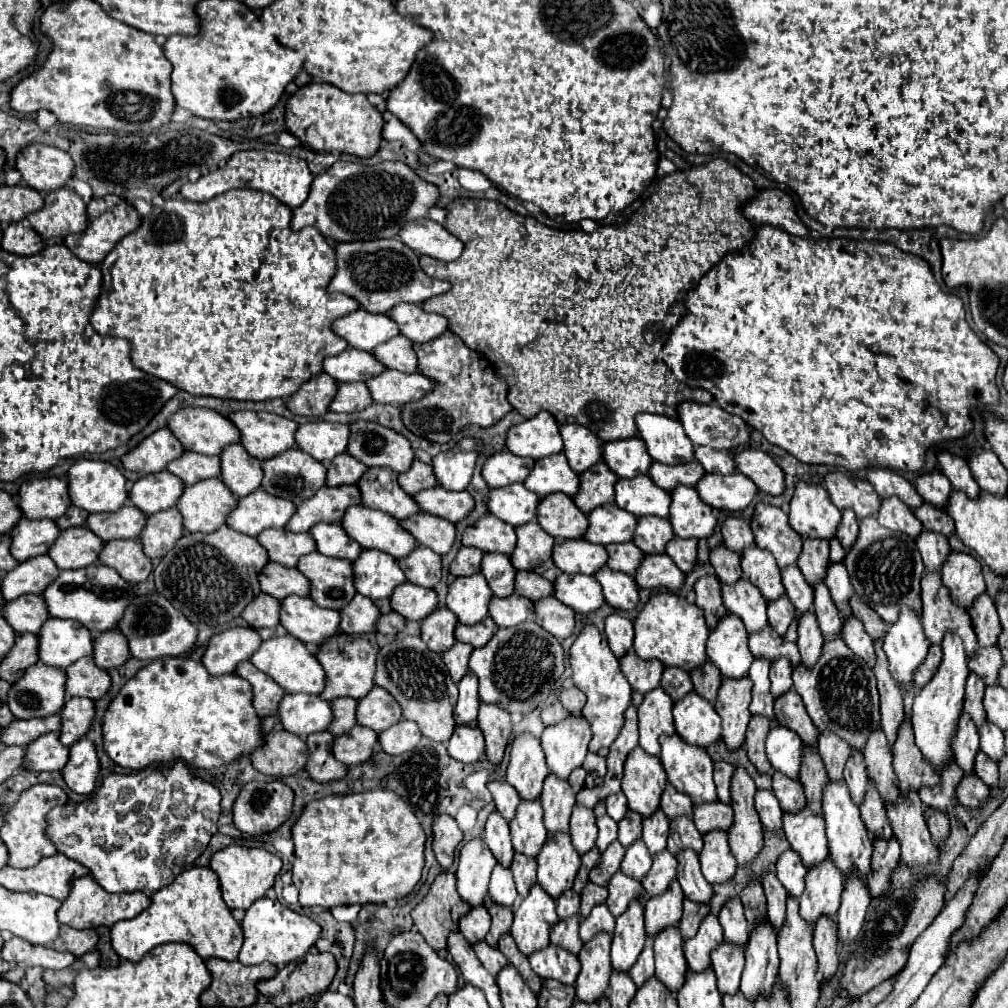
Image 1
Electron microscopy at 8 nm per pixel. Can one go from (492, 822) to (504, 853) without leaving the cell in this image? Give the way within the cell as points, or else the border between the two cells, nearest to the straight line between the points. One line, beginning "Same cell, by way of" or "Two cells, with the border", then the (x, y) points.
Same cell, by way of (501, 828), (505, 848)

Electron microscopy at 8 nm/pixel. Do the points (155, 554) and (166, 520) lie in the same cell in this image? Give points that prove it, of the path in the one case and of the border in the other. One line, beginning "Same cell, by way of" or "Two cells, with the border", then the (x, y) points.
Same cell, by way of (156, 536)

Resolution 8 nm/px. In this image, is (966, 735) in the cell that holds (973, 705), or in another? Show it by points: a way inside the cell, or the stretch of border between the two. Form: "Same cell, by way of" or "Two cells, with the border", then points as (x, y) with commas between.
Two cells, with the border (964, 712), (968, 713), (971, 716), (973, 723), (978, 728)

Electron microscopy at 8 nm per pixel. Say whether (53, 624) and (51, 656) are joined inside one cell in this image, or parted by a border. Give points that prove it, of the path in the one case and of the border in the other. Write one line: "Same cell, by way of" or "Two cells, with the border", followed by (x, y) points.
Same cell, by way of (63, 640)

